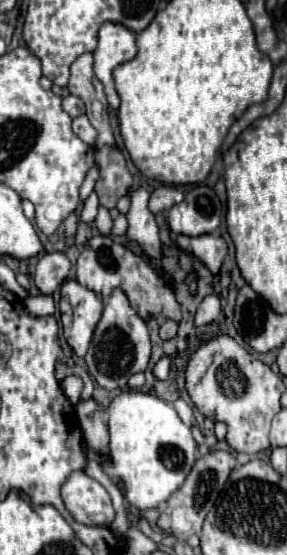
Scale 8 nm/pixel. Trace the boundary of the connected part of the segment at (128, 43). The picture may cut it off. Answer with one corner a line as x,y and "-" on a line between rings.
103,23
98,31
95,55
95,75
105,85
105,95
111,109
119,109
119,95
115,91
113,69
125,61
131,61
137,55
135,33
121,23

